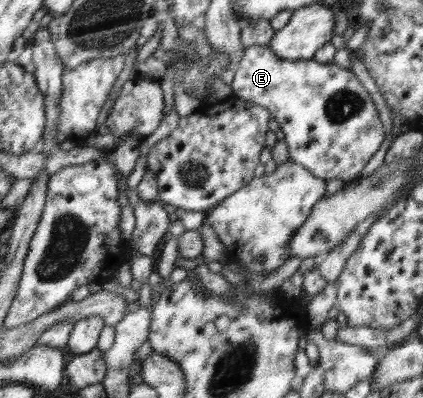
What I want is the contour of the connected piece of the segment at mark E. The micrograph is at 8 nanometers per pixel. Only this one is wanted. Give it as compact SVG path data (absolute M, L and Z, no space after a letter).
M254 45L245 48L239 63L240 66L234 69L236 72L234 81L230 84L230 88L233 90L233 96L263 106L269 112L270 118L274 118L274 120L278 122L279 128L282 128L282 132L284 132L285 139L283 141L288 145L289 160L293 160L299 165L302 165L306 170L309 170L315 178L321 178L325 181L334 180L334 178L339 178L344 182L352 181L359 176L360 171L368 164L368 160L372 158L372 155L376 154L377 150L380 150L380 146L382 146L382 141L384 140L384 127L382 126L382 121L380 120L378 110L370 94L366 91L352 70L340 68L340 66L337 66L334 62L333 64L320 64L320 62L316 62L312 59L305 61L281 59L271 51L269 45Z

